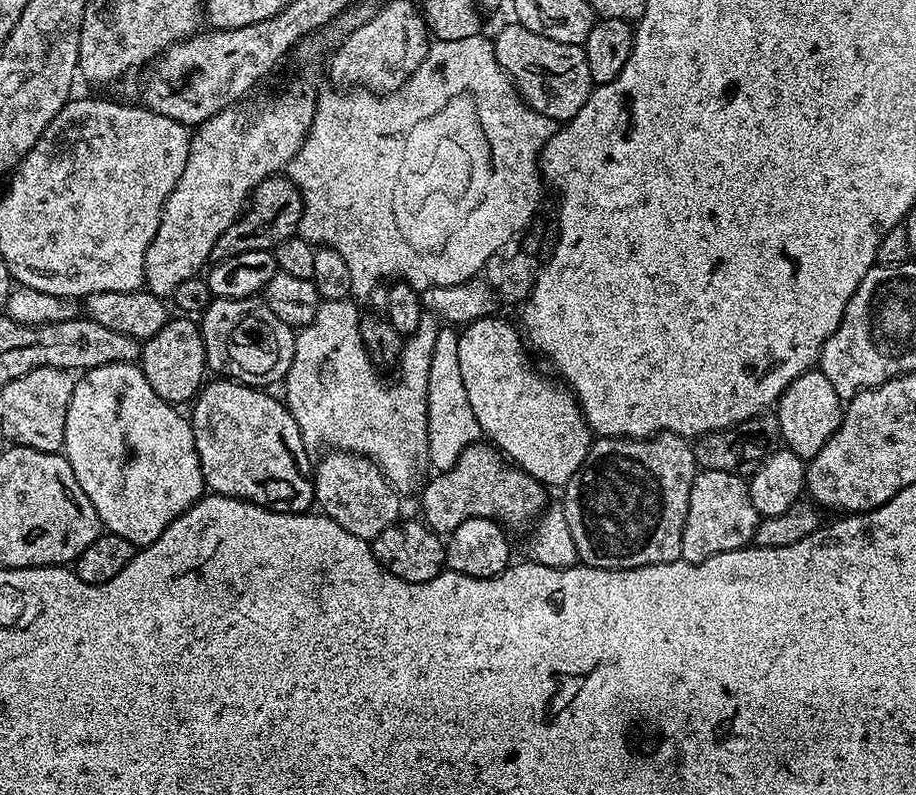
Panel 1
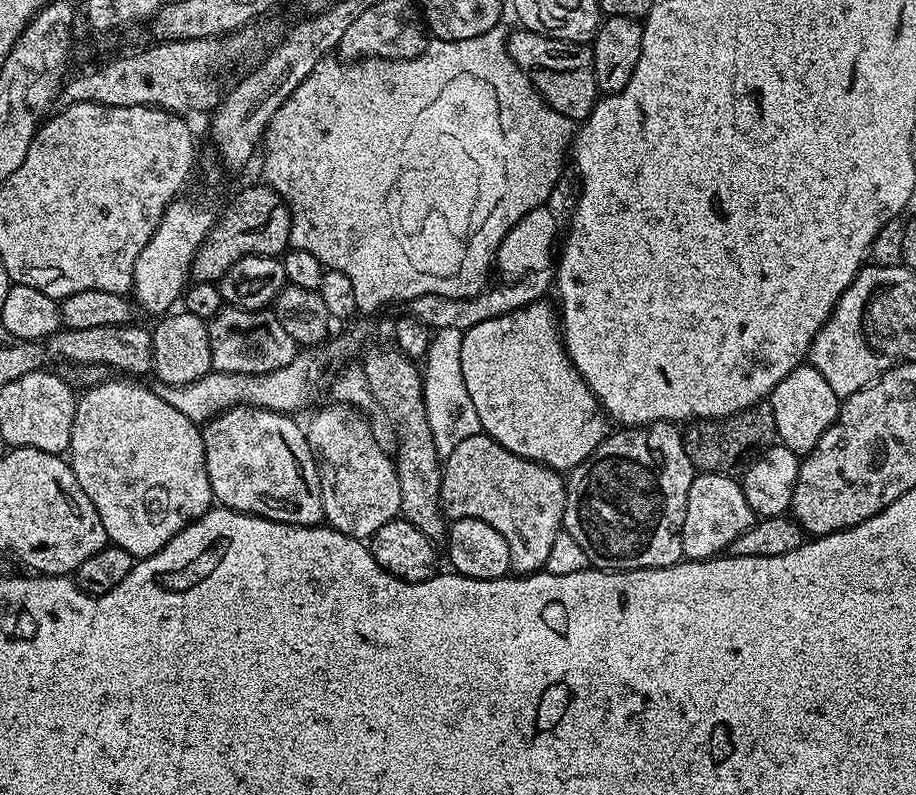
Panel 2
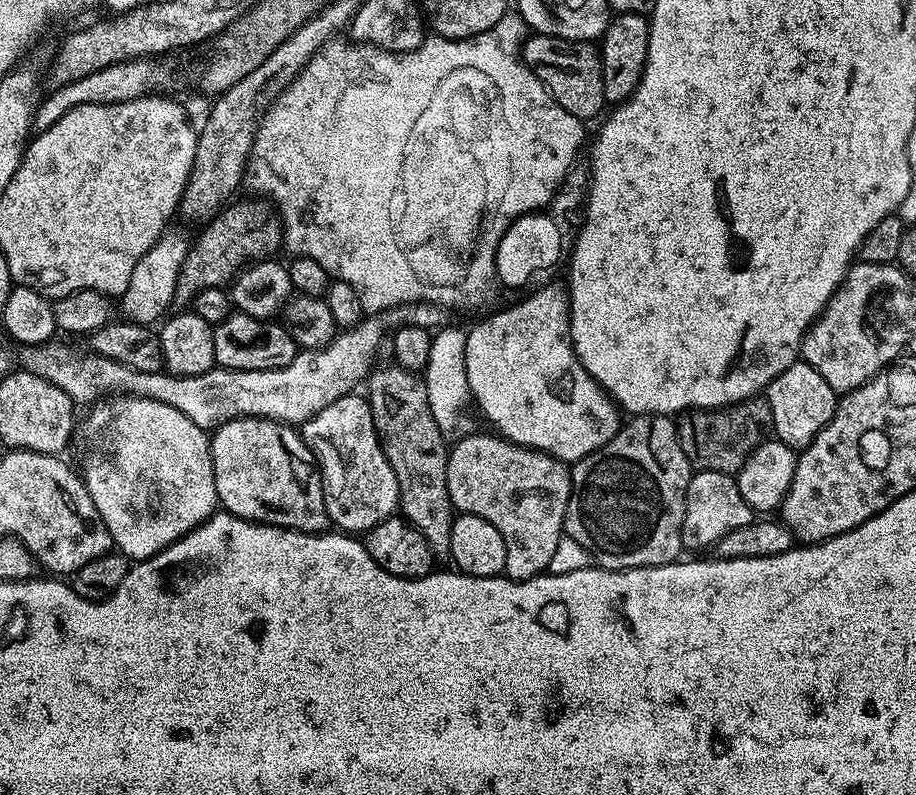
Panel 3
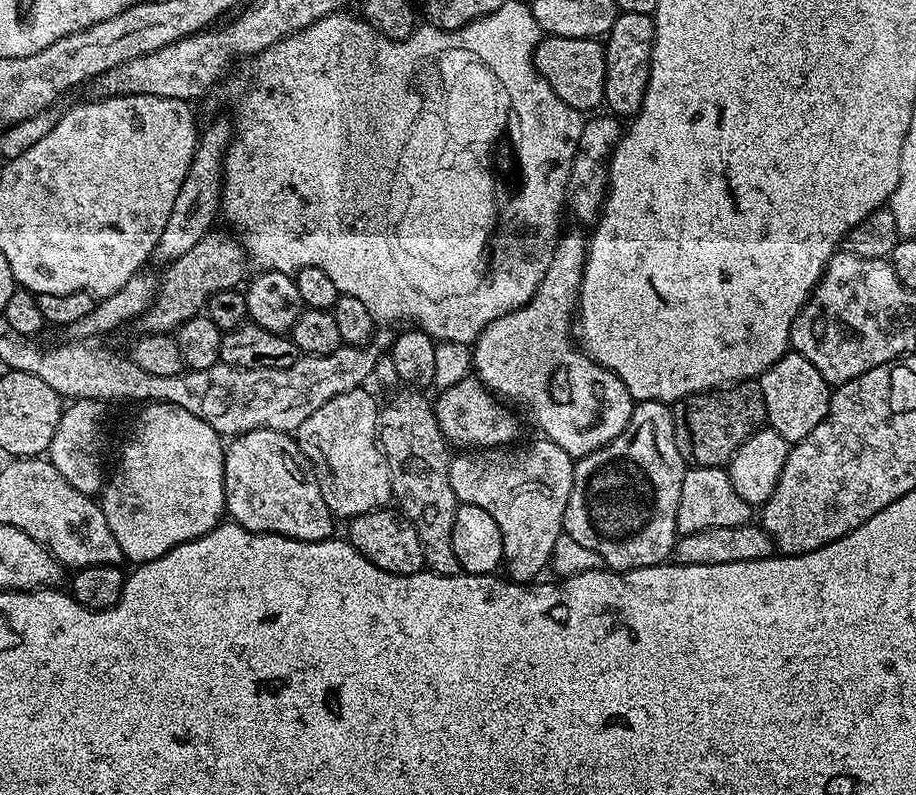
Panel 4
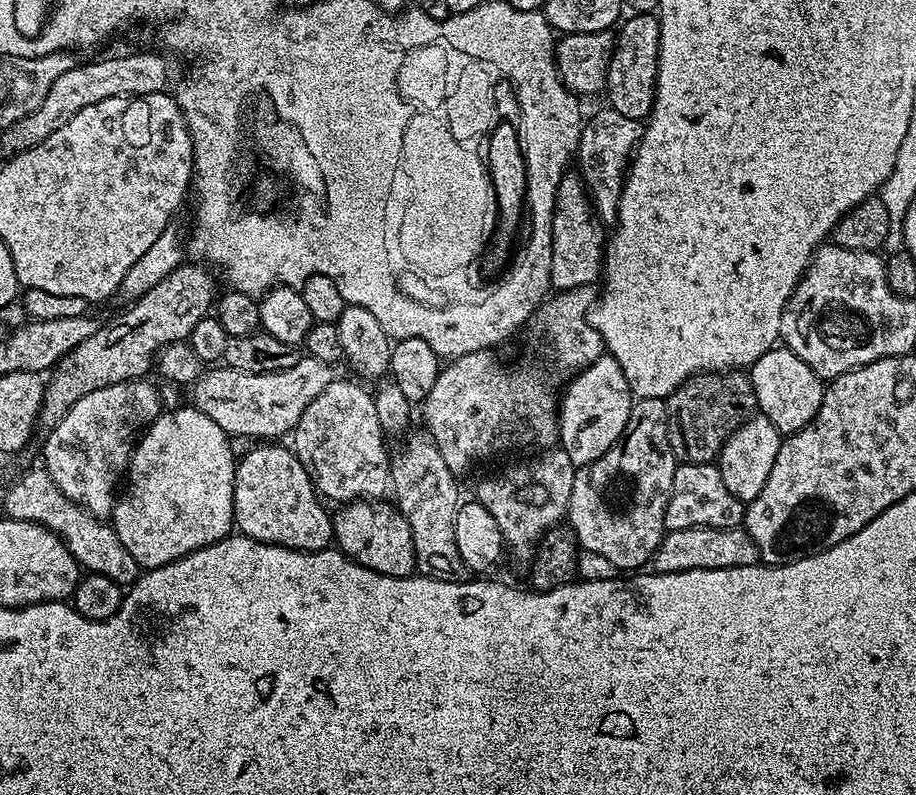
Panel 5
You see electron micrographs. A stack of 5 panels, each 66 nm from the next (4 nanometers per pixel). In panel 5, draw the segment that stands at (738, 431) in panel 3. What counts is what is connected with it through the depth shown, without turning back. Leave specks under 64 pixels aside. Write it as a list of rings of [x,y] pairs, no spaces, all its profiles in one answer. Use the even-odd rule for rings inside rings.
[[[740,370],[701,372],[689,376],[666,397],[670,446],[677,461],[710,464],[719,457],[728,435],[757,411],[751,375]]]

